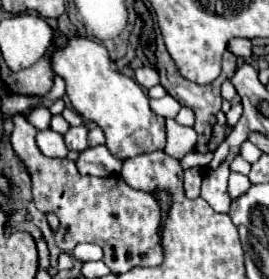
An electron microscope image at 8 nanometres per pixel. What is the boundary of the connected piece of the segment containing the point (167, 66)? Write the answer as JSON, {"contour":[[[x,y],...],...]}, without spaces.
{"contour":[[[161,37],[157,39],[157,49],[155,49],[155,55],[157,55],[157,71],[159,71],[159,77],[161,77],[161,85],[167,89],[167,93],[169,95],[173,95],[181,105],[185,105],[185,107],[191,107],[193,111],[195,111],[195,131],[197,131],[197,135],[199,135],[199,141],[197,141],[197,151],[199,153],[207,153],[209,151],[209,147],[207,147],[207,143],[209,143],[209,139],[211,139],[211,131],[213,131],[213,127],[215,127],[215,123],[217,123],[217,113],[221,111],[221,93],[219,93],[219,87],[221,87],[221,83],[227,79],[227,77],[231,77],[231,73],[235,73],[235,69],[237,69],[237,57],[231,53],[231,51],[227,51],[225,55],[223,55],[223,71],[221,71],[221,75],[213,81],[213,83],[209,83],[209,85],[197,85],[197,83],[191,83],[191,81],[187,81],[185,77],[181,77],[177,71],[175,71],[175,65],[173,65],[173,59],[169,57],[169,53],[167,53],[167,49],[163,47],[163,41],[161,41]]]}

